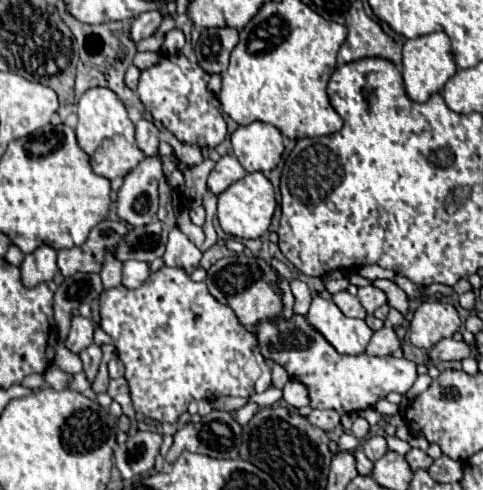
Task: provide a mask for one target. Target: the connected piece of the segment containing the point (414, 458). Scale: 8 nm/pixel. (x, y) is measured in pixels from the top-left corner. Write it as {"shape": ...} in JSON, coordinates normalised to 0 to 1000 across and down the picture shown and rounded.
{"shape":[[[849,916],[841,924],[841,941],[849,949],[853,961],[865,961],[865,957],[886,957],[886,949],[894,949],[894,937],[874,920],[874,916]]]}

